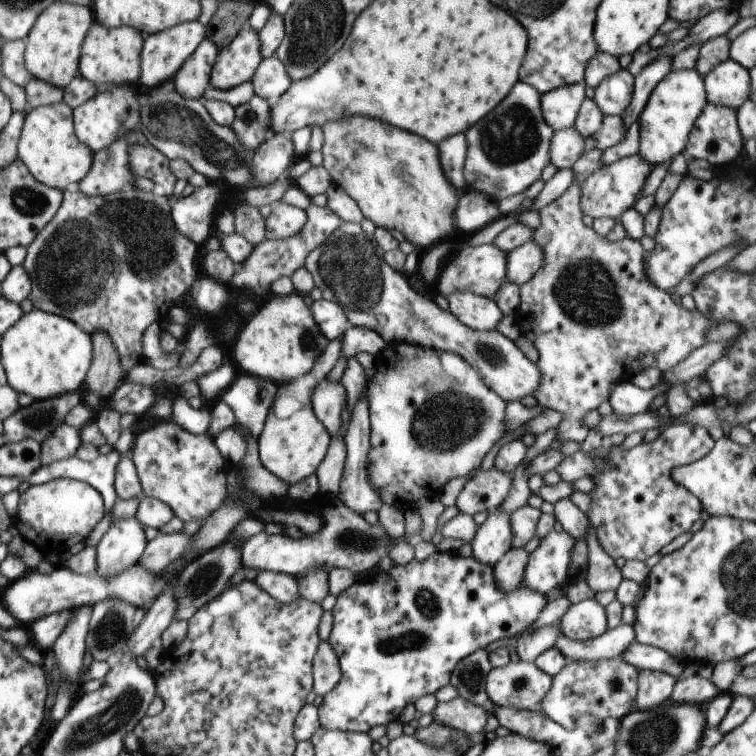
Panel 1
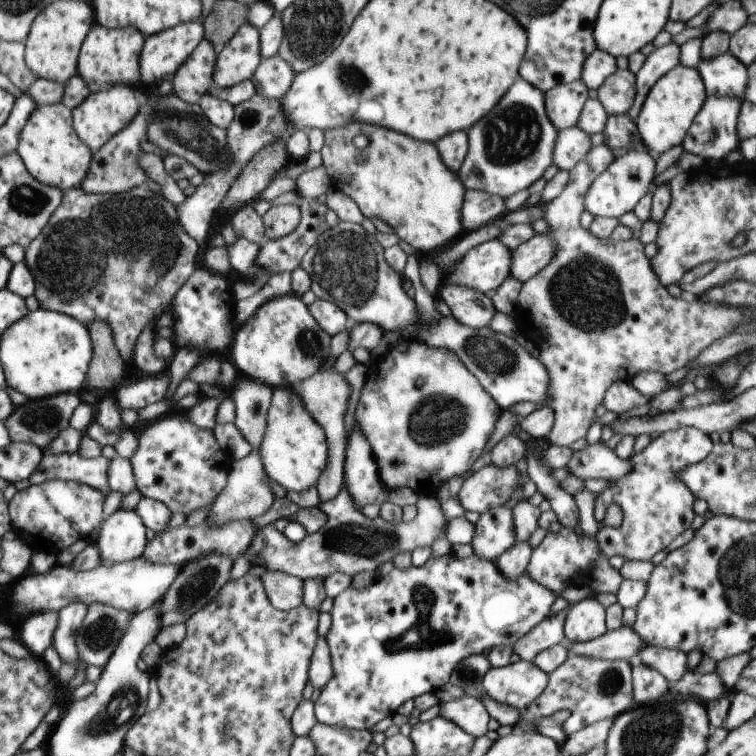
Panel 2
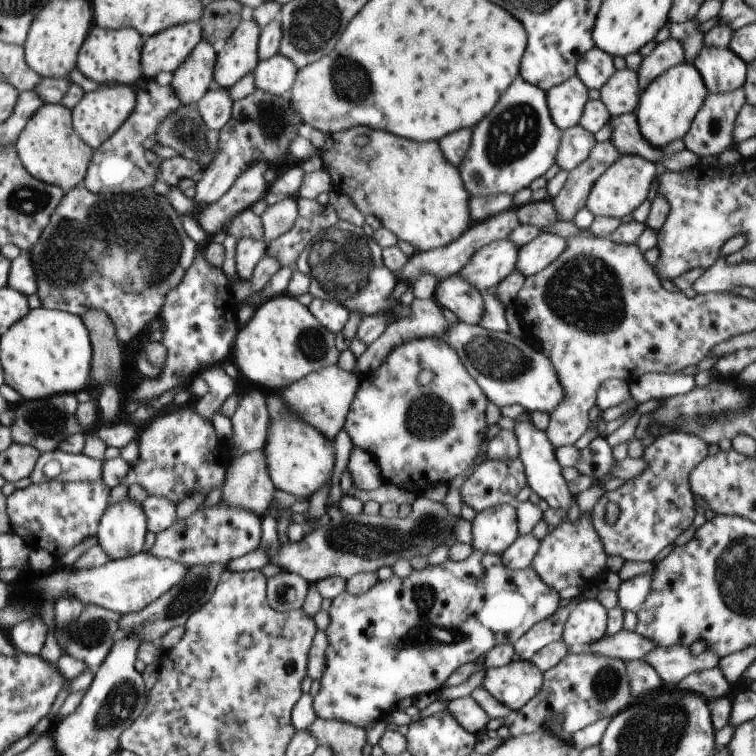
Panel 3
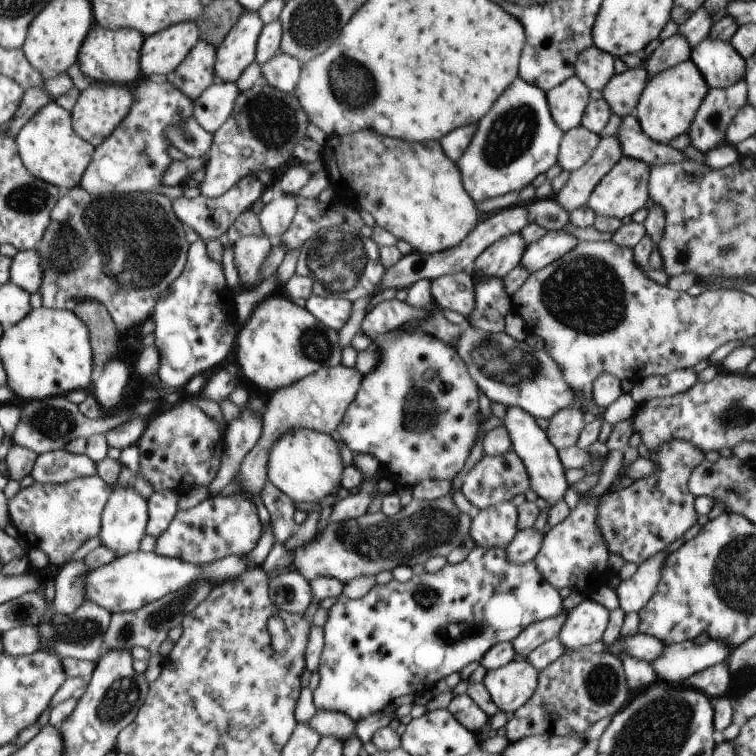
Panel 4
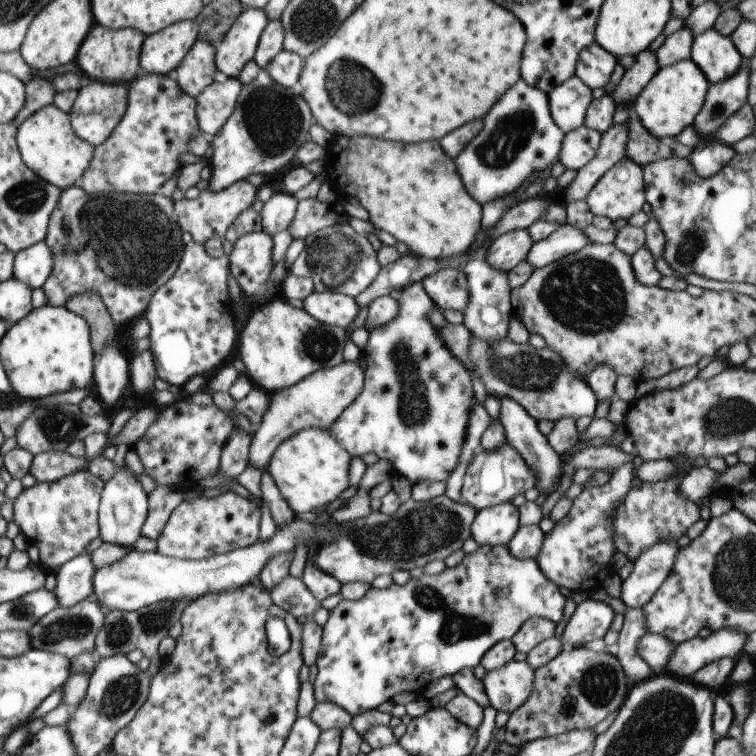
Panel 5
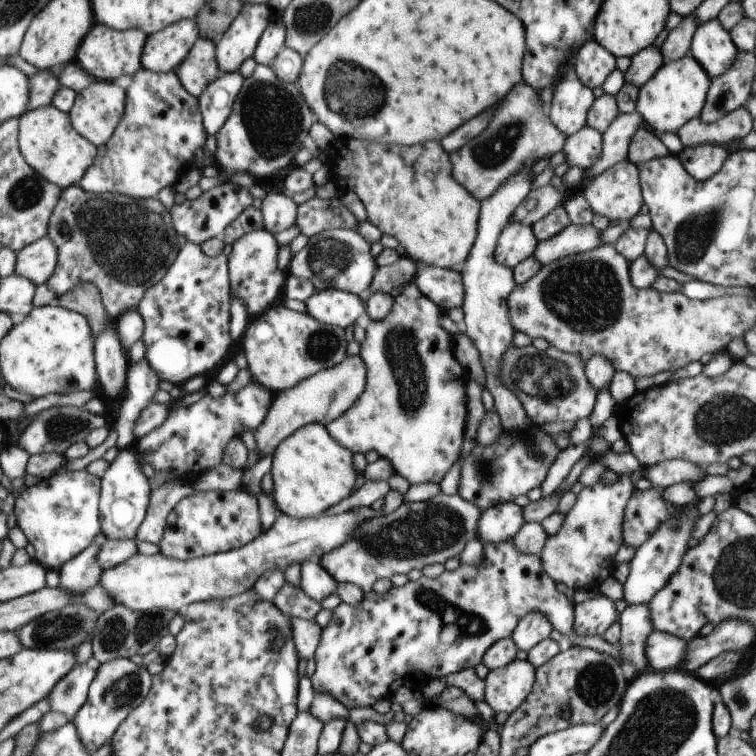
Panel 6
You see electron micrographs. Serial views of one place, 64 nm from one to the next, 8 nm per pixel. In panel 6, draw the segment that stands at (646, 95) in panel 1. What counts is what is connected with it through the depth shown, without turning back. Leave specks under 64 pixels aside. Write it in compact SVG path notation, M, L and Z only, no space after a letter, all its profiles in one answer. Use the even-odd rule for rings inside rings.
M692 14L682 18L679 26L668 33L663 45L659 48L665 60L664 63L690 54L691 40L697 26L697 20Z

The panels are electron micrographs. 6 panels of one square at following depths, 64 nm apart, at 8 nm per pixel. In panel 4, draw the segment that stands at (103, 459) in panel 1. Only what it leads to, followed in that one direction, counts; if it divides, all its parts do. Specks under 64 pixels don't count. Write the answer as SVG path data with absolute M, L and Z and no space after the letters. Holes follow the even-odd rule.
M65 448L39 454L31 472L36 483L44 484L63 483L96 474L96 462L85 454L77 455Z

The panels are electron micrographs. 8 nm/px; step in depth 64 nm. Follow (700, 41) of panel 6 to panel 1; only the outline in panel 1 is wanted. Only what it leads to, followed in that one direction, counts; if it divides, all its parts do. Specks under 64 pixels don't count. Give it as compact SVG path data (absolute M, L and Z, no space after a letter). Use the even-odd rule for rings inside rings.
M730 58L711 70L703 81L708 105L737 111L750 96L749 70Z

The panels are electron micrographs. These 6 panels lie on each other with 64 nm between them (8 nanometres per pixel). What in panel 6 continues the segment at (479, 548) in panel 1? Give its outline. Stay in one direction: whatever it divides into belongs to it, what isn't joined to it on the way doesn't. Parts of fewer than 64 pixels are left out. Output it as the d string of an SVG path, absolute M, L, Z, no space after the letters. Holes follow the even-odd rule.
M510 501L482 511L477 520L477 538L482 544L498 544L512 540L525 523L522 509L514 501Z

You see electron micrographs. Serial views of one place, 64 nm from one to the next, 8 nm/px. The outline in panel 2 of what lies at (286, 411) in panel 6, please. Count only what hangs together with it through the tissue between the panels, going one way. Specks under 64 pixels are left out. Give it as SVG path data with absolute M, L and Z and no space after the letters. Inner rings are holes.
M334 367L318 371L301 383L291 386L291 388L303 400L303 406L316 419L316 422L324 429L327 436L329 460L315 484L320 497L319 506L321 506L322 503L338 496L344 484L345 450L347 447L344 416L346 416L346 410L348 410L351 388L345 376L338 373ZM252 451L239 461L231 460L229 467L228 486L217 496L213 502L207 519L210 525L227 525L239 520L252 520L268 509L272 508L274 493L267 483L268 478L265 473L259 451Z

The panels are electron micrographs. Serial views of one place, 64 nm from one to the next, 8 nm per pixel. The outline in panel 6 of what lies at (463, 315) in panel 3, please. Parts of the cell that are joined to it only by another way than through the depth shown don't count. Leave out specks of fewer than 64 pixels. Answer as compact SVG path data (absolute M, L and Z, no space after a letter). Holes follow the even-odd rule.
M424 266L417 272L414 283L444 313L463 306L465 290L460 269Z

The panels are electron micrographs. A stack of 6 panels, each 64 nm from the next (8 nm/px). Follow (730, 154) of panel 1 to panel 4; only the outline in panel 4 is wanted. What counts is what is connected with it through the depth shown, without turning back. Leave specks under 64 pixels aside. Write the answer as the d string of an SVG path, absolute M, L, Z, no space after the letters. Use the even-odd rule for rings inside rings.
M745 79L728 88L709 89L687 132L694 148L703 153L726 143L725 132L736 113L747 104Z

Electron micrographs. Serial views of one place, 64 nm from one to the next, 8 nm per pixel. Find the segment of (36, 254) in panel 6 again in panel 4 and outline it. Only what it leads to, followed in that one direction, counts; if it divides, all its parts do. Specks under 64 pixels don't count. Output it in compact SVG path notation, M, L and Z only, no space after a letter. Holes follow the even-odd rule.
M38 250L18 251L9 268L9 282L32 294L40 288L42 273L41 255Z

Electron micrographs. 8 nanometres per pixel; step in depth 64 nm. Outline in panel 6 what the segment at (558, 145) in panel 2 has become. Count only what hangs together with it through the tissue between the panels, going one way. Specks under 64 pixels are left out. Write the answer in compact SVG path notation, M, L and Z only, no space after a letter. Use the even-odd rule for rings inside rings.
M587 124L572 136L566 137L563 146L565 162L570 167L587 169L598 160L601 153L603 133Z

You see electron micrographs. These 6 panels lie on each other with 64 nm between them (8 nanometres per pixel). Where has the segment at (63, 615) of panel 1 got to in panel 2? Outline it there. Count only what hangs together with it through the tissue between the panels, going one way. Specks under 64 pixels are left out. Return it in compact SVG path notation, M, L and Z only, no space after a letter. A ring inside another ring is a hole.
M59 612L36 613L26 618L18 627L16 638L31 650L31 654L41 658L44 650L53 643L56 637L58 623L60 623Z

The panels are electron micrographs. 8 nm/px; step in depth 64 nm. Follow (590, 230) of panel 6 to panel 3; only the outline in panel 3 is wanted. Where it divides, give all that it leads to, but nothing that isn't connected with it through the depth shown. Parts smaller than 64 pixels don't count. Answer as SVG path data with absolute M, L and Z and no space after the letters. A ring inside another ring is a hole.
M540 233L534 240L528 242L518 249L515 269L520 271L525 278L540 272L547 264L554 262L565 248L565 240L558 235L550 233Z

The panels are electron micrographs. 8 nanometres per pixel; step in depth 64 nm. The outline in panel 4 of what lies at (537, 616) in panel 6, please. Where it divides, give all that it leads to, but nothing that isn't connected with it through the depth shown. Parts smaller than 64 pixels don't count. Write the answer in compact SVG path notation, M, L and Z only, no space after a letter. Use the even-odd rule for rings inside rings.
M562 609L556 616L552 618L542 619L533 622L513 640L514 650L527 658L527 656L536 650L541 644L549 640L559 638L559 632L567 619L567 613Z

